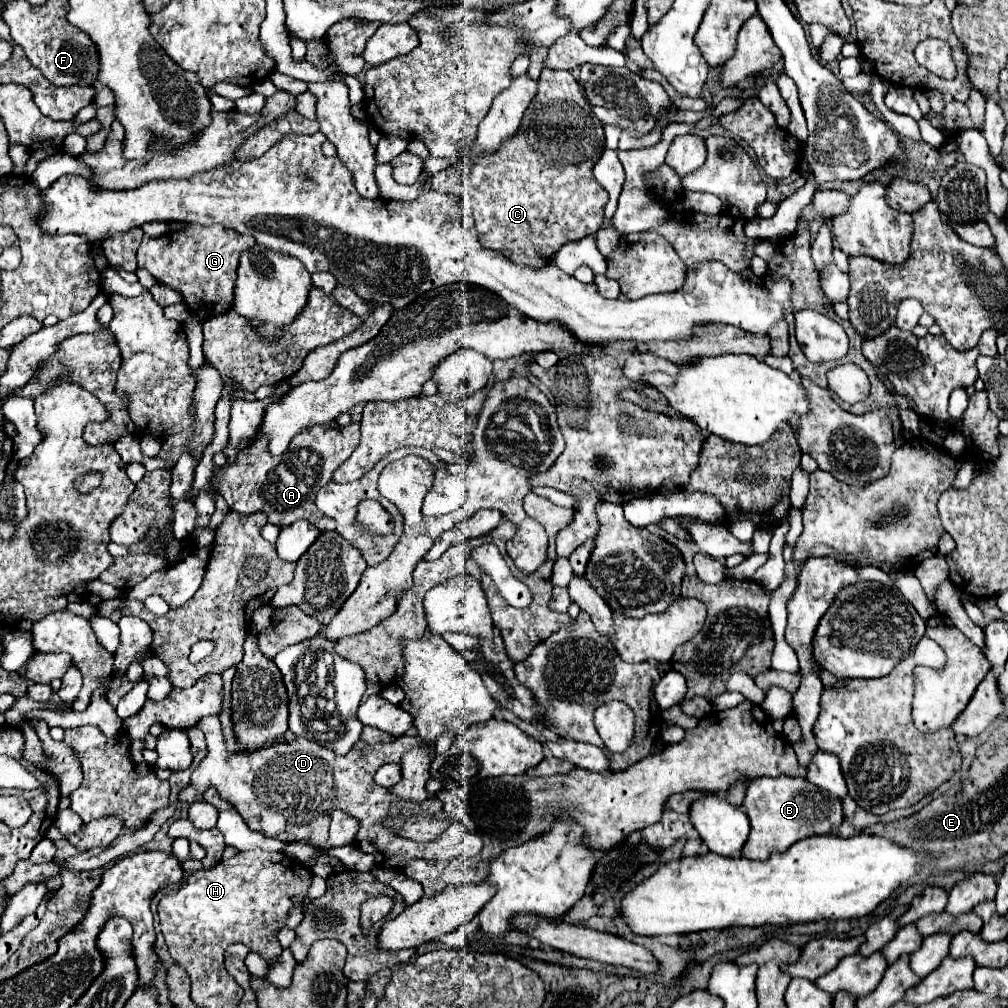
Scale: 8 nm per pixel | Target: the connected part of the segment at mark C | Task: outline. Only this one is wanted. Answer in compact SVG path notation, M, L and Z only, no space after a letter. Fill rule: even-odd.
M544 68L538 80L538 94L522 116L518 132L500 144L492 154L484 154L472 164L452 164L432 176L430 186L440 192L452 192L472 202L472 216L478 238L484 248L502 252L508 260L528 268L542 268L566 244L594 234L604 220L608 192L594 178L592 168L604 152L604 132L598 118L592 116L588 102L580 92L580 84L568 70Z

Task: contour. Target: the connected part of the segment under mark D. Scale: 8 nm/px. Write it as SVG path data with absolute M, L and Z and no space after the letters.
M216 716L200 720L198 728L206 734L208 754L192 772L190 784L178 794L178 800L186 804L202 802L204 792L214 786L222 800L228 800L238 808L238 812L252 830L262 832L268 838L278 838L286 842L306 838L312 844L324 846L328 842L330 816L334 810L342 810L356 818L360 824L358 848L362 852L374 854L376 864L386 862L386 868L398 870L406 868L410 860L418 858L452 860L458 856L458 844L482 842L476 834L466 832L464 826L458 822L450 824L450 828L442 836L438 836L434 844L414 844L412 840L402 840L400 836L394 836L386 832L386 828L382 828L380 820L382 816L386 816L386 812L402 813L410 817L426 814L426 808L428 812L442 810L442 802L438 802L434 796L428 798L428 806L426 800L425 803L417 804L392 796L390 788L378 786L374 782L376 770L382 764L400 762L400 756L416 744L416 736L402 734L390 742L380 744L366 744L360 740L344 756L338 756L330 748L310 742L306 738L296 738L288 744L270 744L268 748L250 754L230 754L224 748L224 734Z

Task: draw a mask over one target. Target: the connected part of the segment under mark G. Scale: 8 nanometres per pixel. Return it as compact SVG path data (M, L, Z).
M186 224L180 232L168 232L160 238L142 238L138 248L138 268L148 270L160 284L170 286L172 290L184 296L184 302L198 320L214 318L222 312L228 312L234 302L234 282L236 282L236 256L246 248L252 248L256 240L252 236L238 234L224 228L222 224L198 226Z

